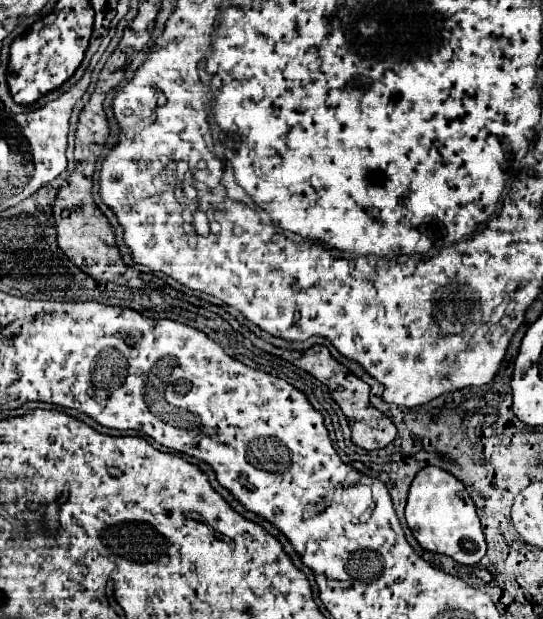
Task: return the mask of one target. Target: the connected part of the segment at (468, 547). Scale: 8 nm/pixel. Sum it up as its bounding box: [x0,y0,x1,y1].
[406,467,486,565]

